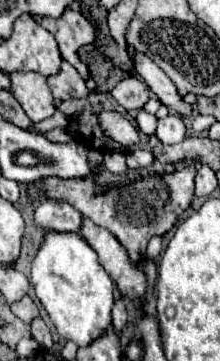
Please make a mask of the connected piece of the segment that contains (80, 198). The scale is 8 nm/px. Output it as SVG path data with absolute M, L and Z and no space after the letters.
M191 165L191 167L185 167L181 171L169 173L165 177L151 175L147 179L139 179L133 185L129 185L127 189L115 187L103 195L97 195L93 189L95 187L95 173L93 173L93 177L85 177L85 181L65 181L59 177L49 177L45 181L29 183L27 185L27 197L39 199L45 195L45 197L51 197L57 201L69 201L87 219L109 229L119 239L119 243L125 247L125 251L129 253L129 259L137 263L137 261L141 261L141 257L145 257L147 241L153 235L165 235L173 227L177 217L191 205L193 189L195 189L195 185L193 185L195 173L197 173L197 169Z

